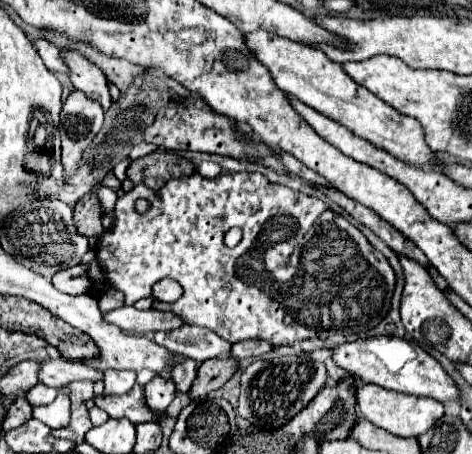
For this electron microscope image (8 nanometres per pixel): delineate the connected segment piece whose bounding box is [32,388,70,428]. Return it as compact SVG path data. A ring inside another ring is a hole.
M60 388L56 400L46 406L34 406L32 416L50 428L66 426L70 420L70 404L66 404L66 396L68 396L68 390Z

